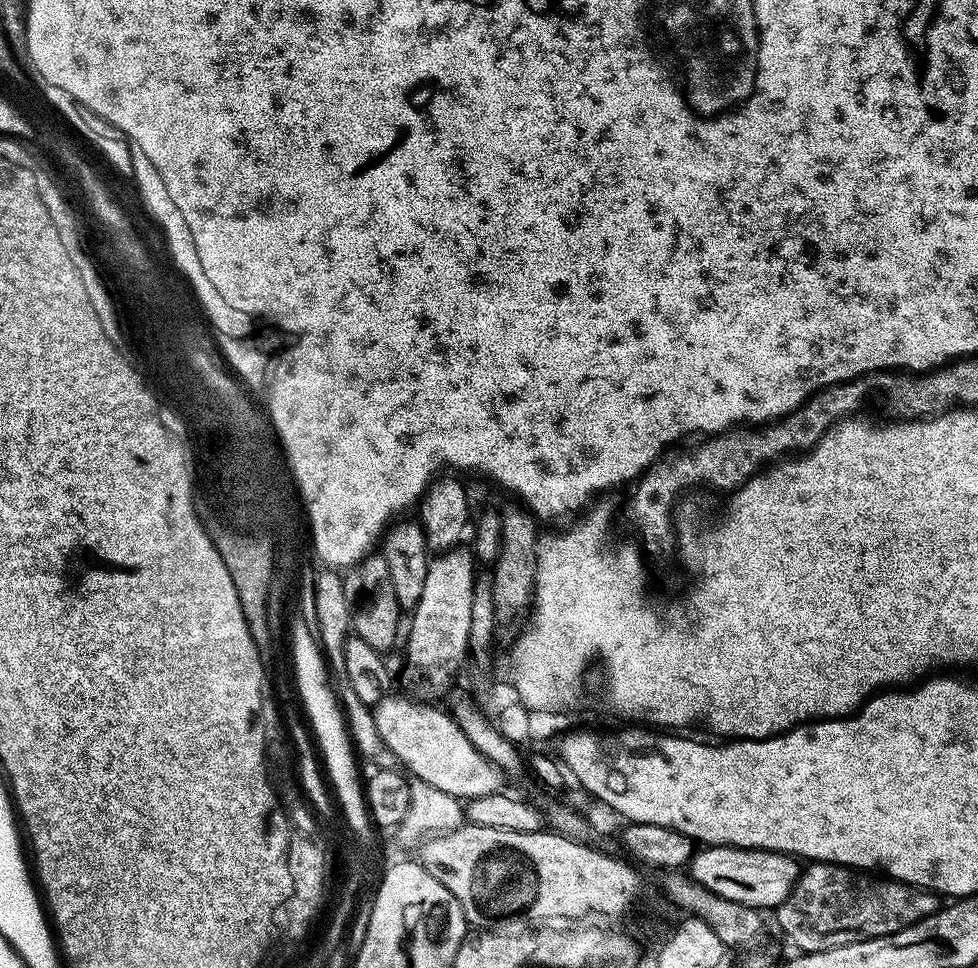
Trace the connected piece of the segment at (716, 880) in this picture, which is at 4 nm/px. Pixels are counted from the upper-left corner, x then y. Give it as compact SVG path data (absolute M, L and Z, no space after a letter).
M704 846L693 855L690 865L692 879L706 890L730 902L742 902L742 906L761 910L777 909L790 895L801 873L802 868L797 857L781 852L767 852L761 848Z

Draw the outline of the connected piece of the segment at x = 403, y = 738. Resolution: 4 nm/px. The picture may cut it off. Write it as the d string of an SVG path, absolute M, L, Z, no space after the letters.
M389 694L383 702L375 705L372 717L378 726L378 734L382 734L382 742L386 742L397 761L405 764L403 767L415 779L430 782L430 786L455 796L461 802L494 794L505 787L505 773L493 766L478 750L474 750L470 738L462 734L445 709L443 712L432 705L435 703L407 700L404 696L396 695Z

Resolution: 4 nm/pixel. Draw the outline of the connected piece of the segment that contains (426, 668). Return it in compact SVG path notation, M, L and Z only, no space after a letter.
M464 546L450 548L429 559L422 598L418 598L418 606L411 613L412 625L406 628L408 669L404 672L404 680L417 692L417 697L436 698L432 696L446 691L459 674L460 667L466 664L477 573L478 561Z

